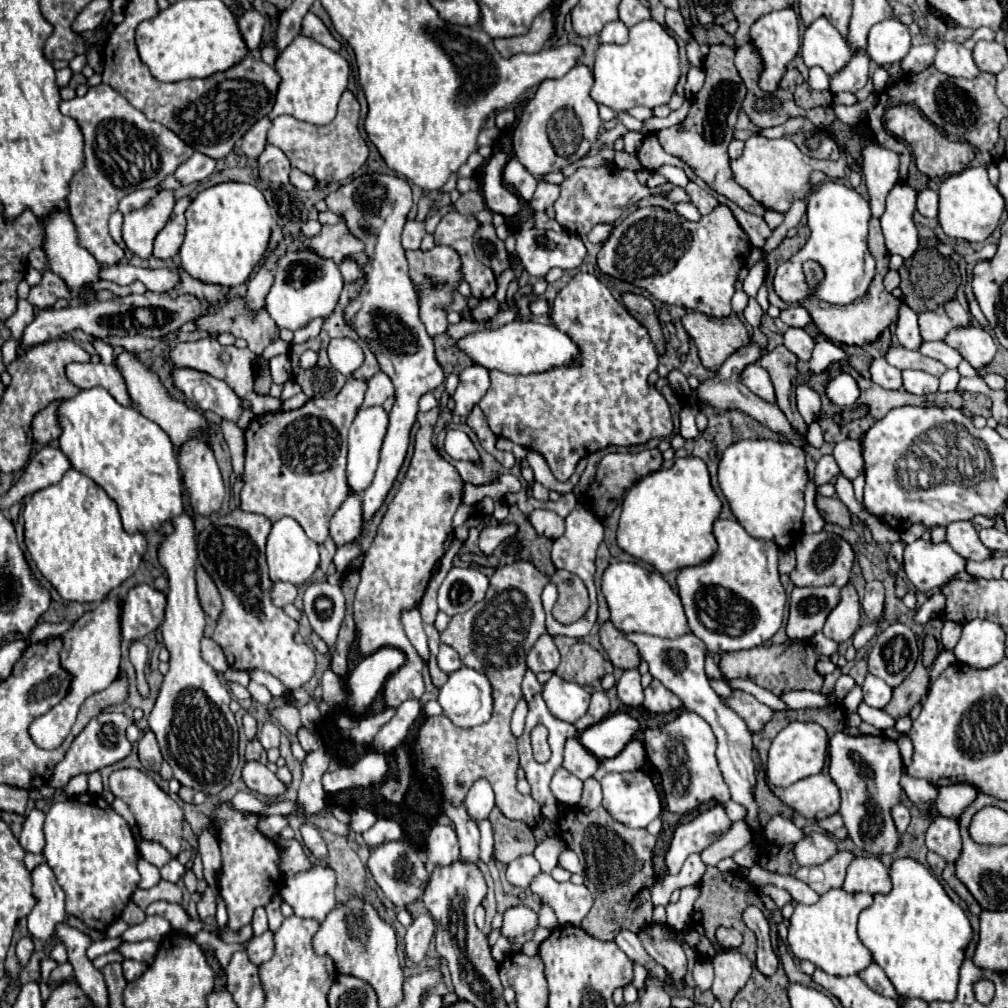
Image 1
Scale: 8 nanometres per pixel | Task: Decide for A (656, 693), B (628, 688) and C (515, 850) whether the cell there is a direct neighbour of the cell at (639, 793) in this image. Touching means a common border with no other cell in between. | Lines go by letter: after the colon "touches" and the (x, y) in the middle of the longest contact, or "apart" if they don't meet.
A: apart
B: apart
C: apart

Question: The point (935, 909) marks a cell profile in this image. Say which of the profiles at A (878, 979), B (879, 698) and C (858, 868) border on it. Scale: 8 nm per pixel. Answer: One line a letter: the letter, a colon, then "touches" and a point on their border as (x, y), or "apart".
A: touches (887, 977)
B: apart
C: touches (891, 885)

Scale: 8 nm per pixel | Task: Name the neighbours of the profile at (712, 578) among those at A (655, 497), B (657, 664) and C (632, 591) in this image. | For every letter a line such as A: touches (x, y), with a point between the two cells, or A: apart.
A: touches (711, 556)
B: touches (701, 641)
C: touches (683, 609)

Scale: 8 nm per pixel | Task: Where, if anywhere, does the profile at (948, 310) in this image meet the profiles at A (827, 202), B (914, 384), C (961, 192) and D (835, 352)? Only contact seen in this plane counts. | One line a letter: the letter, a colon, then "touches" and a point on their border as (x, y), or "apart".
A: apart
B: apart
C: apart
D: apart

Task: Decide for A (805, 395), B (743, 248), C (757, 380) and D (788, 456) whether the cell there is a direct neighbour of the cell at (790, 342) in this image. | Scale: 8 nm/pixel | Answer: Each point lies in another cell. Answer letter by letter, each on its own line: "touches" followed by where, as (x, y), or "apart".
A: apart
B: apart
C: apart
D: apart

